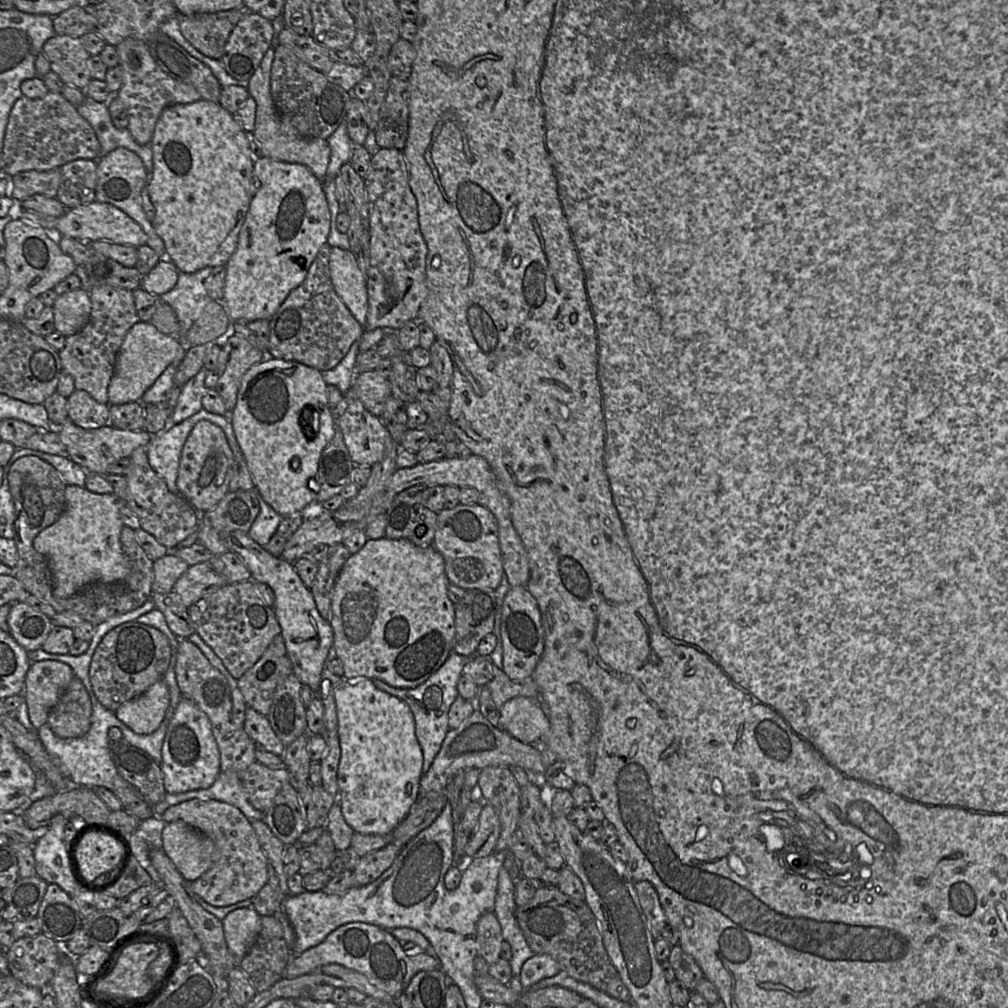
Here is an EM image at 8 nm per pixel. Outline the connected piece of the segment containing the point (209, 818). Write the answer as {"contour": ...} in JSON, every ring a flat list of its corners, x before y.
{"contour":[[191,799,166,809,161,816,166,823,181,820,210,838,217,849,217,860,213,866,191,883,194,893,215,907,225,907,255,897,268,883,266,857,248,818,236,807,217,800]]}

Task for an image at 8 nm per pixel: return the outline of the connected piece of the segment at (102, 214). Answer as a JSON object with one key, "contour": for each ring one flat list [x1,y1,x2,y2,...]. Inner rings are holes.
{"contour":[[92,202,87,205,67,209,60,217,42,215,34,210,24,210,21,220,28,225,39,225,47,234,66,236,83,242,104,241,114,244,140,247,147,244,148,237,142,227,130,216,109,203]]}

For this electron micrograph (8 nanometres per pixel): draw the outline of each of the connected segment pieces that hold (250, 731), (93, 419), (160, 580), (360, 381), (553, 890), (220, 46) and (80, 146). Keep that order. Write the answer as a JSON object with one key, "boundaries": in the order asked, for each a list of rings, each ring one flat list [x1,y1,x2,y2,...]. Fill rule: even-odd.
{"boundaries":[[[247,707,243,729,255,743,260,743,267,751,282,757,286,746,273,731,267,716]],[[75,389,67,398,68,419,84,429,110,424,110,404,97,402,88,392]],[[169,551,166,555,153,561,154,578,152,592,161,594,173,590,175,582,188,569,189,565]],[[367,371,356,374,354,388,363,406,373,415,381,417,392,390,390,382,378,371]],[[558,886,544,887,537,889,528,903,517,907,515,916,528,946,535,954,550,955,560,965,560,971,566,972,571,978,589,984,617,1000,632,1002,628,988,604,947,598,921,585,901,576,900,564,894]],[[244,5,243,8,219,11,216,13,184,15,177,12,177,20,182,35,194,48,209,58,220,59,232,30,247,13,253,12,248,10]],[[48,91,44,97,37,99,23,95,15,101,9,114,1,152,1,168,2,172,10,176,28,170,46,171,77,159,93,160,99,152,100,143,93,128,61,93]]]}

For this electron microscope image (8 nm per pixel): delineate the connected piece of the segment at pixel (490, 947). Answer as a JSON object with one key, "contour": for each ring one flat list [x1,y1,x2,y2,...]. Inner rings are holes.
{"contour":[[484,913,477,922,478,955,492,965,500,959,501,945,504,941,501,925,494,913]]}

